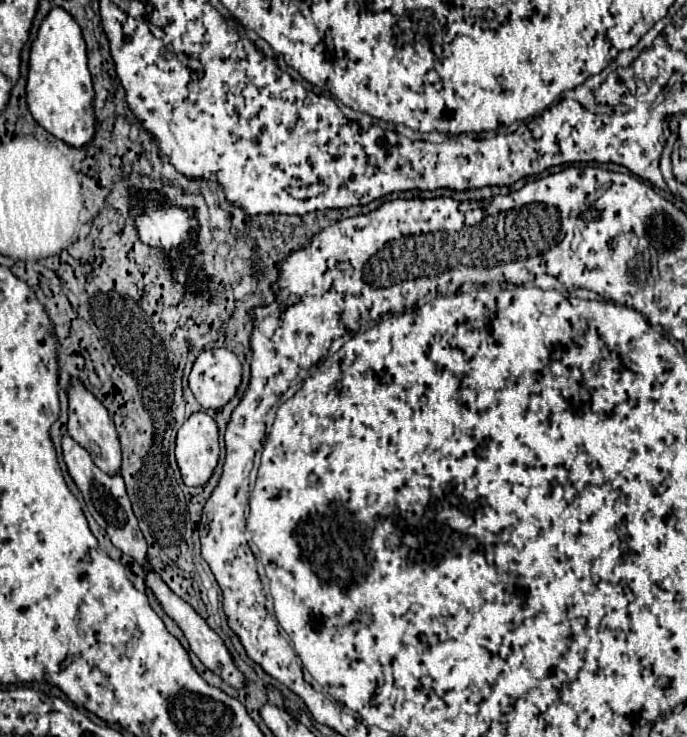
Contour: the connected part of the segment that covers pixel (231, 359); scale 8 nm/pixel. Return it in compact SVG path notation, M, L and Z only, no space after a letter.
M225 348L205 350L193 364L189 388L205 410L215 410L237 394L241 378L243 366L233 352Z

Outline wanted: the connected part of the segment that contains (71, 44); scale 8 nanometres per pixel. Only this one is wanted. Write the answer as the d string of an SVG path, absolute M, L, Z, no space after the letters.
M51 8L43 18L37 38L31 44L29 76L27 76L27 106L33 118L55 138L73 148L83 148L95 132L93 116L93 82L87 70L85 40L79 24L63 8Z

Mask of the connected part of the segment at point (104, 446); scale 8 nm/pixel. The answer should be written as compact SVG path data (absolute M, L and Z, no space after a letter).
M71 378L67 386L69 394L69 436L79 442L93 458L93 462L107 474L117 474L121 468L121 448L115 432L115 424L107 412L107 408L83 386L79 378Z

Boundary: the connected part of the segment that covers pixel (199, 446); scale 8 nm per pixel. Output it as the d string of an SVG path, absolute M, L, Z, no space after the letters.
M195 412L177 432L175 458L187 486L209 482L219 462L219 430L207 412Z

